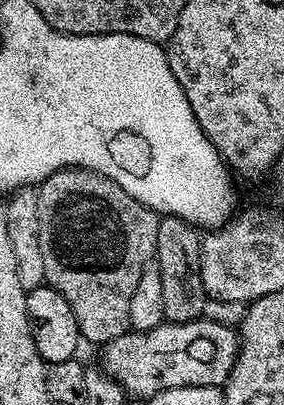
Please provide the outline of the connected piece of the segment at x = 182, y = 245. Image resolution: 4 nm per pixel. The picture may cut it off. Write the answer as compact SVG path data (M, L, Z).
M160 217L157 228L157 244L154 261L161 276L161 300L165 300L164 319L168 322L193 322L204 317L203 310L209 305L207 293L201 284L201 260L199 243L201 234L196 227L180 218Z

